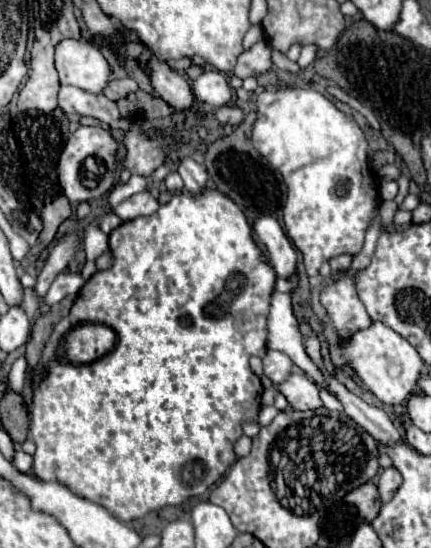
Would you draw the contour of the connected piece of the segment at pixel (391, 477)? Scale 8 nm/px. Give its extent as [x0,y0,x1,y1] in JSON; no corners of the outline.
[378,468,402,502]

